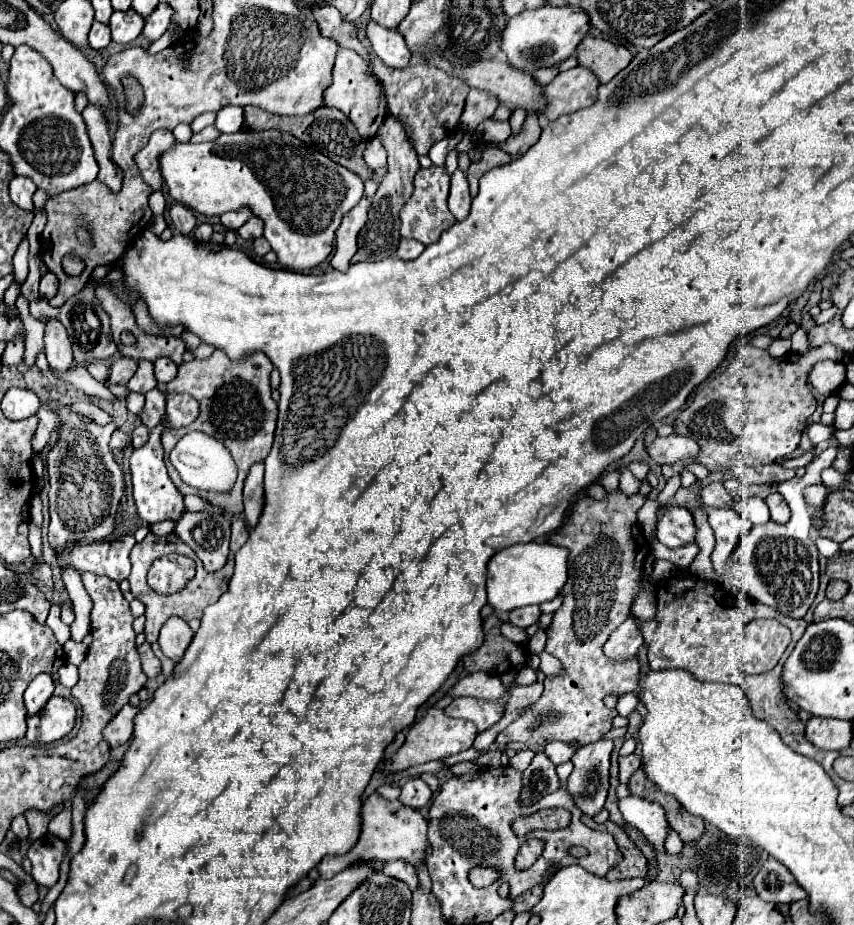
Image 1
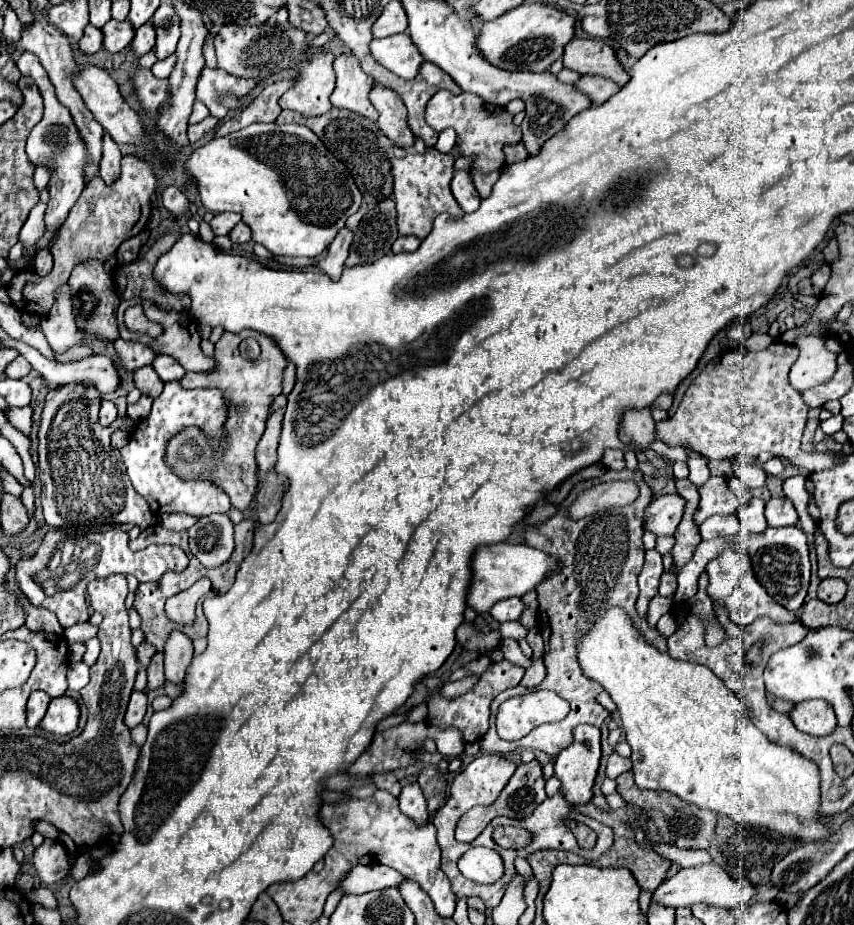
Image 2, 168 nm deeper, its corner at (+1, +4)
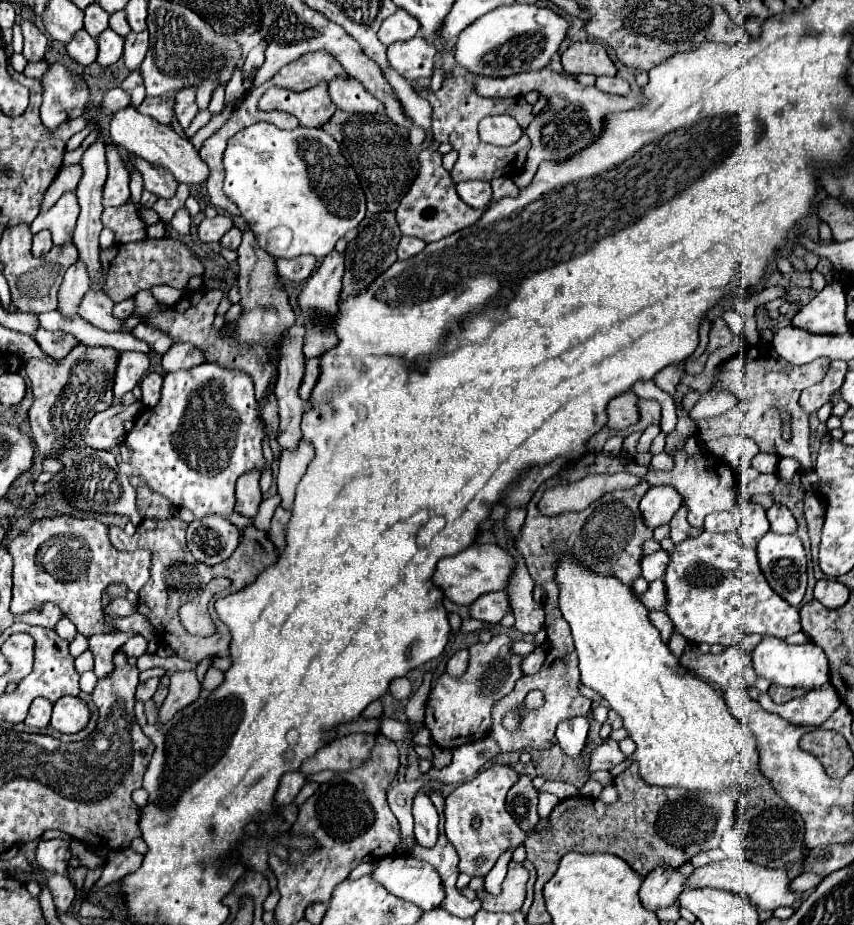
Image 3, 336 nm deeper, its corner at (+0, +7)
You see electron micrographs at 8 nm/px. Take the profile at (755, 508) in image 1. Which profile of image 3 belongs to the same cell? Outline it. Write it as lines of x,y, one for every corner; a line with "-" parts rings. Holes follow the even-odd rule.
746,503
742,509
742,527
740,533
744,537
752,537
752,539
760,539
768,529
768,519
766,519
766,509
760,503

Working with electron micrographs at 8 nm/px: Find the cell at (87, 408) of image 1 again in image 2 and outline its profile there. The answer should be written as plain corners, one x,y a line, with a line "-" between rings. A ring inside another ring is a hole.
103,400
103,402
101,402
101,410
99,410
99,422
101,422
103,426
111,426
111,424
115,422
115,418
117,418
117,408
115,408
115,404

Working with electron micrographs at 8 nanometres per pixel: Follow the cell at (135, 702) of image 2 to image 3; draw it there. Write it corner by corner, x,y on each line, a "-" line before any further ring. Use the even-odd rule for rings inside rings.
156,677
156,679
148,679
146,683
140,683
138,691
136,691
136,701
142,701
142,703
150,701
152,695
154,695
154,691
156,691
156,687
158,687
158,681
160,679

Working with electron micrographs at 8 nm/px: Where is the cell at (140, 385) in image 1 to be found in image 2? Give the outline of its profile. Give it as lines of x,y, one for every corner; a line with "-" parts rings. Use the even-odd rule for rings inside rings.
143,366
135,370
135,386
141,390
143,396
149,396
149,398
157,398
159,392
163,390
163,382
159,380
153,366

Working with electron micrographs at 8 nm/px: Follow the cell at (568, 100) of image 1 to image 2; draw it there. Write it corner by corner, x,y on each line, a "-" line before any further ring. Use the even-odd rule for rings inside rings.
583,76
579,82
577,82
577,88
581,92
585,92
593,104
603,104
607,102
615,92
619,92
619,84
607,80
607,78
601,78
601,76

